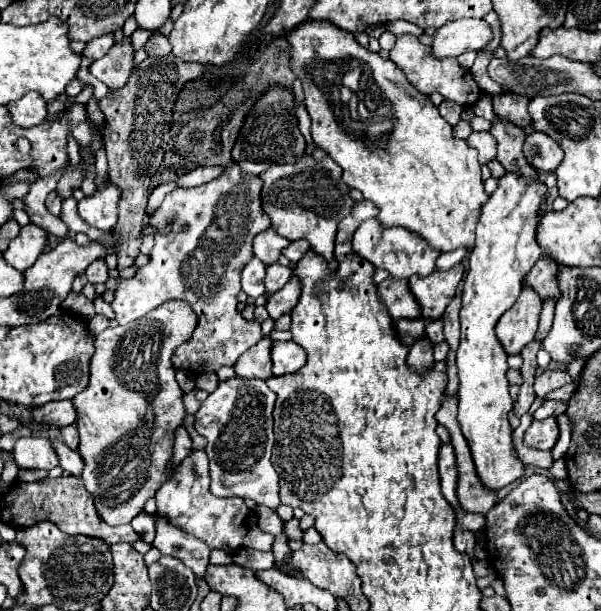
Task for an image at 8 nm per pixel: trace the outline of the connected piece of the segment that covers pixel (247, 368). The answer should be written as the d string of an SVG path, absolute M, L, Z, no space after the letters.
M271 338L261 340L255 348L251 348L251 352L245 352L243 356L239 356L239 360L235 362L235 374L239 378L261 378L261 380L269 380L271 374Z

